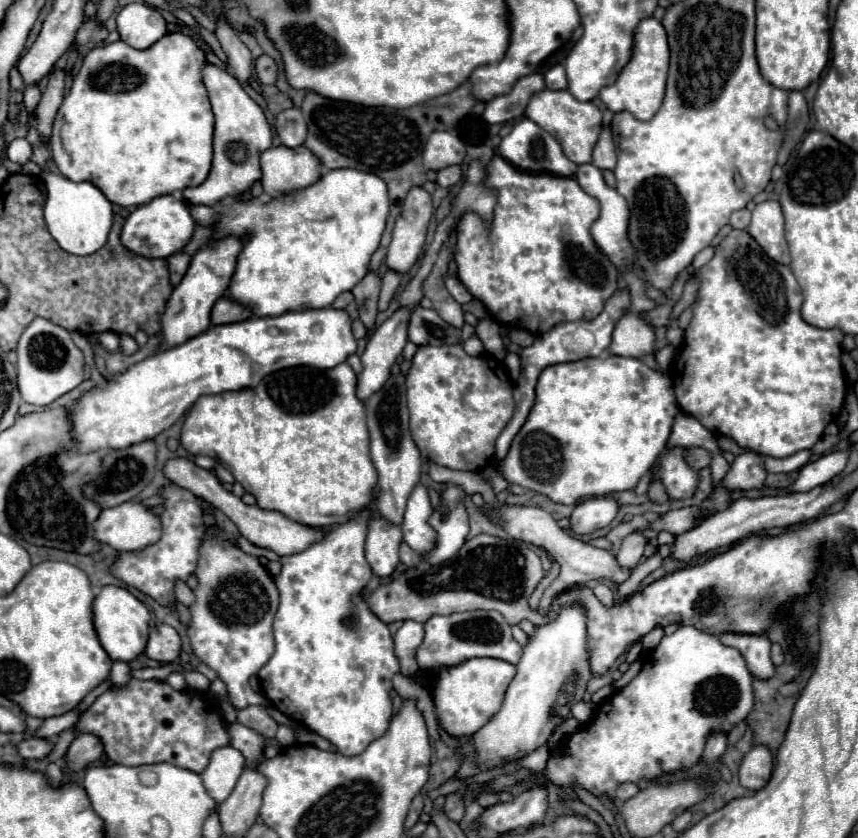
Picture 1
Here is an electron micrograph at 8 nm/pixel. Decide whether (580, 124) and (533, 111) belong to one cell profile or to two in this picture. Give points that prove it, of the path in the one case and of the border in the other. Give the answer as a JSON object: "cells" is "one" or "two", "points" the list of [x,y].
{"cells":"one","points":[[577,128],[554,120]]}

